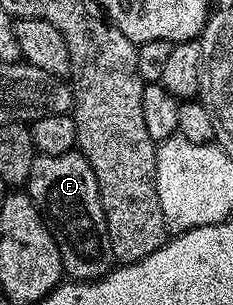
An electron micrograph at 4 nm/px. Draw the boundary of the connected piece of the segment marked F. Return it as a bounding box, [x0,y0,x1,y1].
[27,150,111,282]

